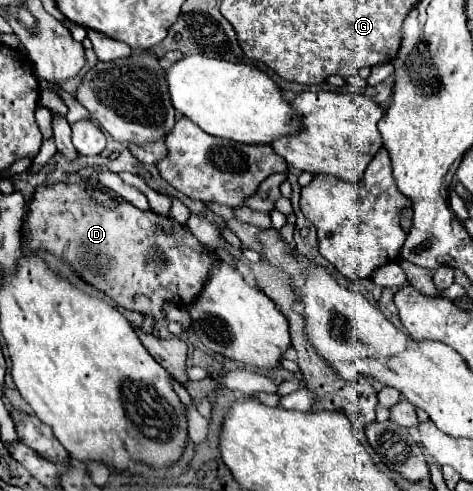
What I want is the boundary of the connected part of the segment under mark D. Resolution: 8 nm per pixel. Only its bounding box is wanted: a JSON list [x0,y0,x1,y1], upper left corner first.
[21,178,237,320]

